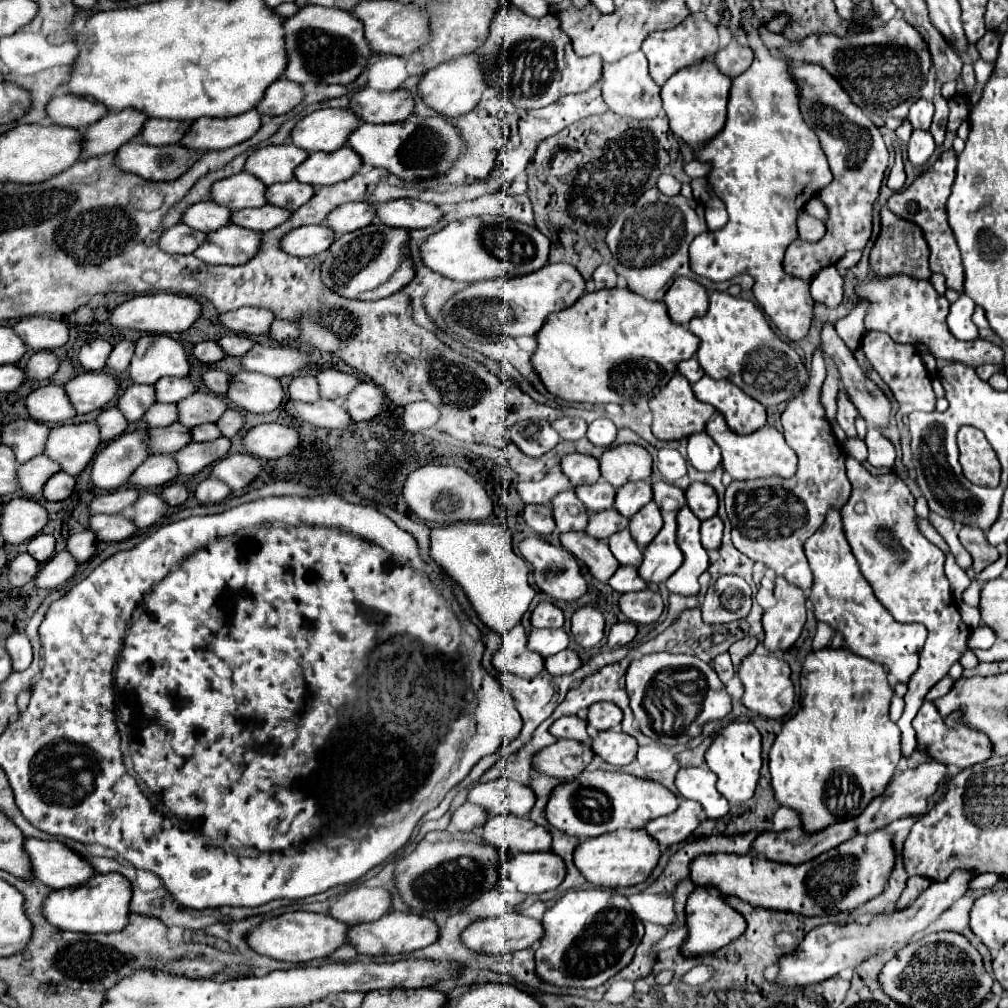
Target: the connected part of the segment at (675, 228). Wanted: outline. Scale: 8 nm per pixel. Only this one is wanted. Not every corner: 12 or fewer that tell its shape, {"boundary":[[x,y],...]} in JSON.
{"boundary":[[652,187],[606,233],[628,289],[662,301],[690,271],[688,245],[708,231],[704,203]]}

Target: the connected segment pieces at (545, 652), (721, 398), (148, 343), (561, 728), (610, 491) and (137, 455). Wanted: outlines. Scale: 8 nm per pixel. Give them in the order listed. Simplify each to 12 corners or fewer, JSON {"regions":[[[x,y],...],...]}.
{"regions":[[[532,629],[528,647],[546,659],[568,647],[564,629]],[[704,375],[692,389],[734,433],[754,433],[766,407],[728,379]],[[168,335],[136,341],[134,383],[186,377],[184,347]],[[560,717],[548,729],[556,739],[588,743],[586,721]],[[606,481],[576,487],[590,519],[612,509],[616,489]],[[146,431],[110,441],[92,463],[92,483],[112,491],[148,457]]]}

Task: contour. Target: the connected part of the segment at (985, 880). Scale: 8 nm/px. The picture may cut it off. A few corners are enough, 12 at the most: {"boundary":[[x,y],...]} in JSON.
{"boundary":[[982,873],[970,889],[992,889],[1004,877],[998,873]]}

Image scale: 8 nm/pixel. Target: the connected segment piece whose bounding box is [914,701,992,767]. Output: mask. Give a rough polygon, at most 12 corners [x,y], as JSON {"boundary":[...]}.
{"boundary":[[934,701],[914,717],[918,749],[940,763],[972,767],[992,757],[992,741],[946,727]]}

